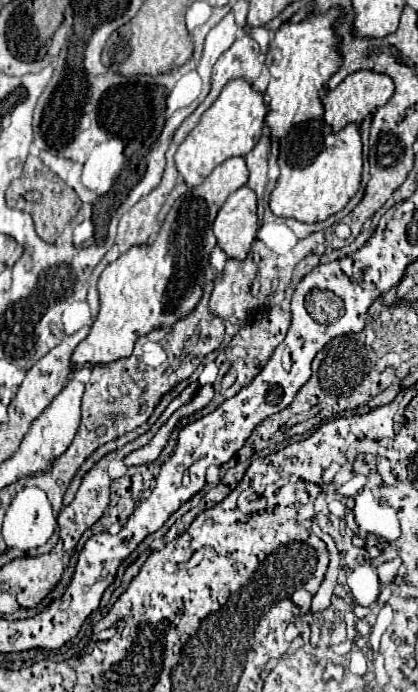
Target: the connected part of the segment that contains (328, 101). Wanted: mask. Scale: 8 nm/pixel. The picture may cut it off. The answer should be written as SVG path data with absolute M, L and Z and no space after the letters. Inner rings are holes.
M357 70L349 74L337 88L327 90L327 94L323 96L325 122L333 126L333 132L339 132L349 122L361 124L367 114L373 114L377 108L389 102L389 98L393 96L393 90L395 90L395 84L391 76L375 72L375 70Z

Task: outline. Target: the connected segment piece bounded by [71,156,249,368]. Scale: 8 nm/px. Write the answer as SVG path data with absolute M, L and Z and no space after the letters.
M241 156L227 158L219 164L203 184L189 188L175 206L171 206L167 218L151 244L131 246L99 276L101 310L91 326L89 336L73 352L73 368L81 368L85 362L109 364L119 358L127 358L133 352L133 344L139 336L173 326L195 310L203 296L203 272L209 266L209 256L217 246L213 234L213 218L223 206L227 196L245 186L249 170Z

